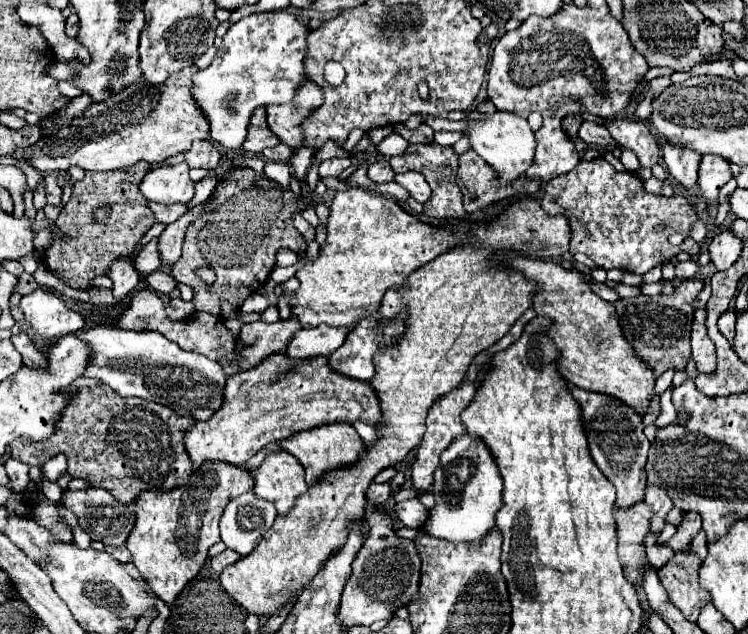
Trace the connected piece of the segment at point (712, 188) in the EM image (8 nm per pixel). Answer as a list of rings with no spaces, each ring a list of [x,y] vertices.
[[[704,154],[698,170],[698,190],[706,200],[716,200],[718,190],[732,178],[730,162],[714,154]]]

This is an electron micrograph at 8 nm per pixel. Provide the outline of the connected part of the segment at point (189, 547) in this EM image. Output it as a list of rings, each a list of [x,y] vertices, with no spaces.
[[[208,462],[200,470],[192,472],[190,482],[180,490],[170,494],[162,492],[142,492],[138,502],[134,502],[138,512],[138,522],[130,532],[126,548],[134,558],[134,566],[148,582],[150,592],[158,596],[168,606],[174,604],[176,596],[194,580],[208,558],[208,548],[220,542],[218,518],[222,516],[222,506],[238,494],[252,490],[254,478],[250,472],[224,462]]]

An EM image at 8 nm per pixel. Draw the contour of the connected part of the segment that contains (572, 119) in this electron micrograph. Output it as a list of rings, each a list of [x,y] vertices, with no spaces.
[[[567,116],[562,121],[562,127],[569,137],[576,137],[583,120],[578,116]]]

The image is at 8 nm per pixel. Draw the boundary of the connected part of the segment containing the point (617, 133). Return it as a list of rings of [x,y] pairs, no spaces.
[[[604,120],[602,126],[608,128],[610,136],[624,148],[638,154],[638,160],[642,166],[650,168],[660,160],[660,146],[658,138],[642,124],[634,120]]]

